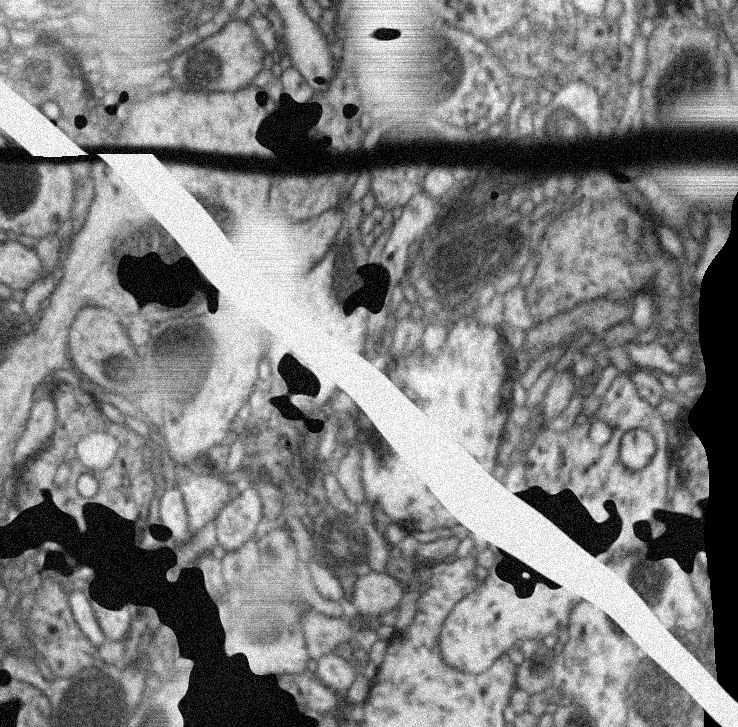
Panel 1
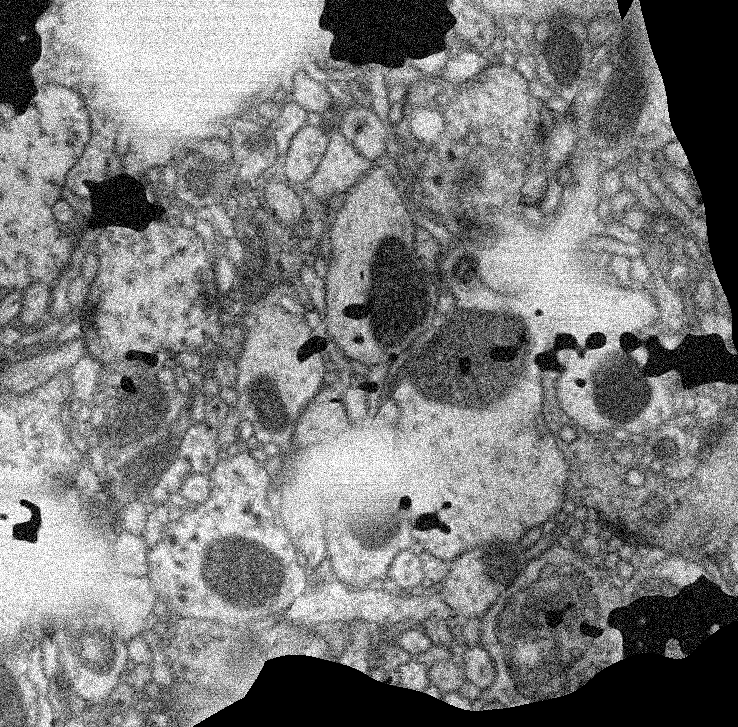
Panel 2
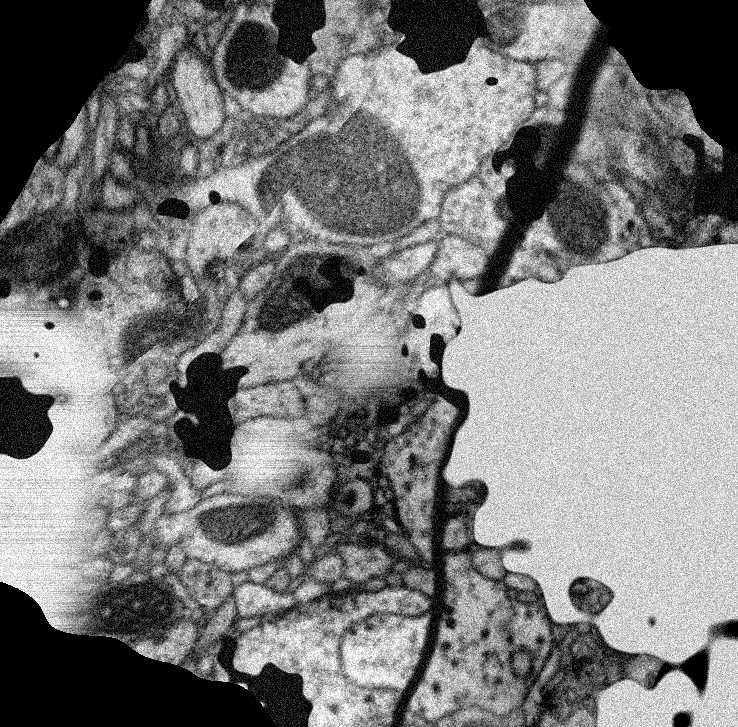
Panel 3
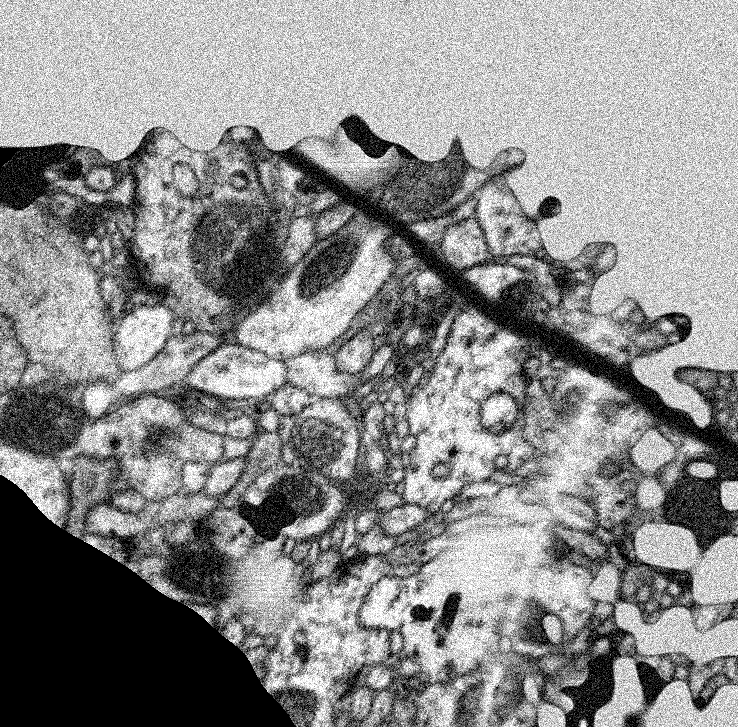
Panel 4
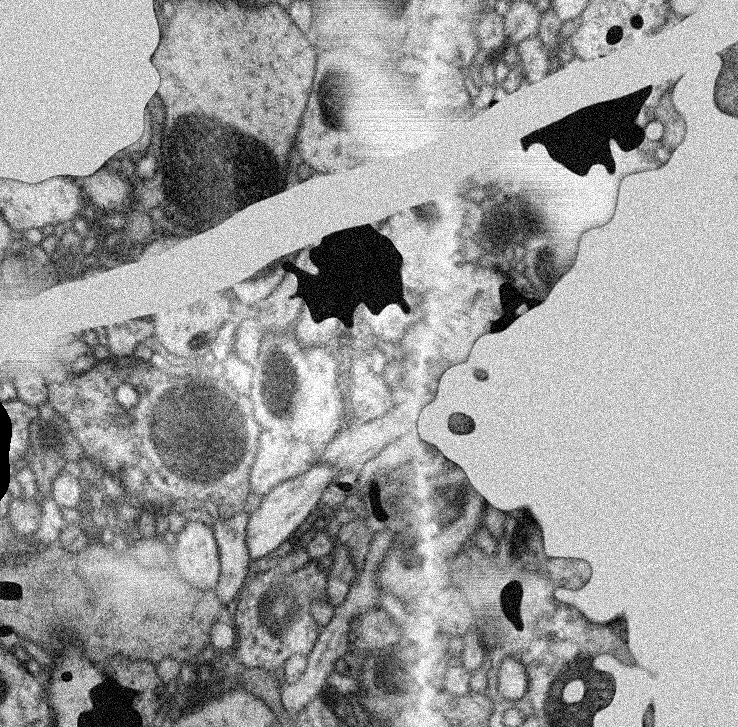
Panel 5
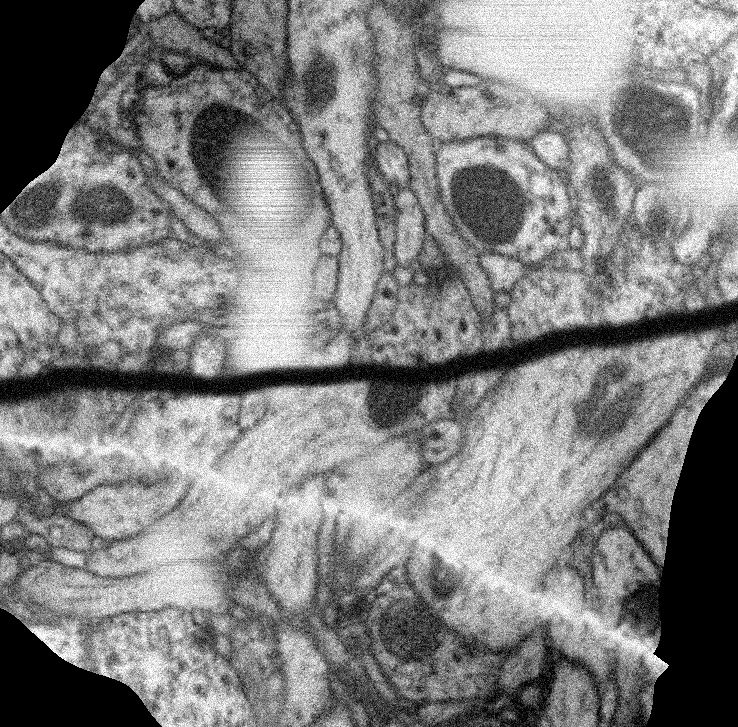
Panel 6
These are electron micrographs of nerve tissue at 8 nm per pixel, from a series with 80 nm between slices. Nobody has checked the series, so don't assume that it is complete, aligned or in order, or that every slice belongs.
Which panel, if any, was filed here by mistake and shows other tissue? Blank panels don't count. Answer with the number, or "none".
6

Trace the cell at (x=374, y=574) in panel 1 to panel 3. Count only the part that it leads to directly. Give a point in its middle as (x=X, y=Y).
(x=362, y=563)

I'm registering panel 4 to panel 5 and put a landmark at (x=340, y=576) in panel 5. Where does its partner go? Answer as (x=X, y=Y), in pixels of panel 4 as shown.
(x=235, y=467)

